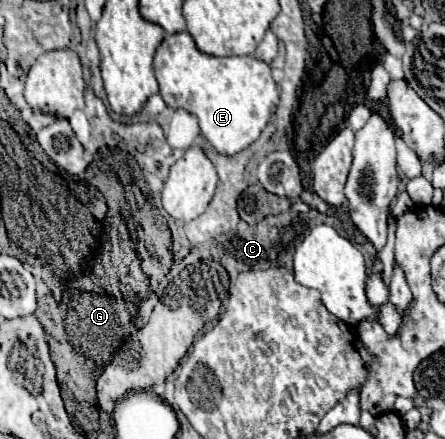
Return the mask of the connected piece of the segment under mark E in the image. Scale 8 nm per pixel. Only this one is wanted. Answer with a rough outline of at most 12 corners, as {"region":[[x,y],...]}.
{"region":[[164,38],[164,102],[224,156],[256,142],[280,102],[266,62]]}

